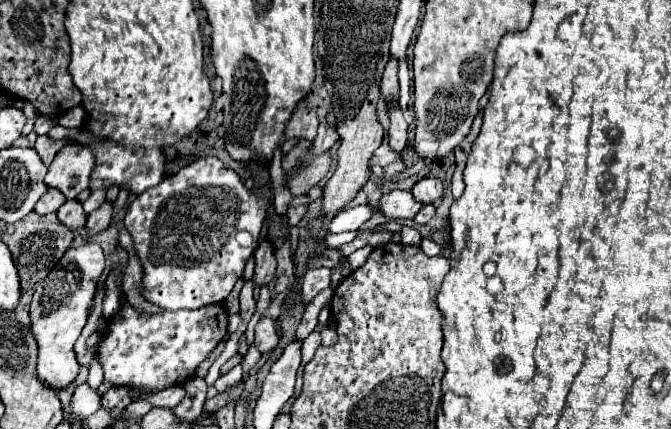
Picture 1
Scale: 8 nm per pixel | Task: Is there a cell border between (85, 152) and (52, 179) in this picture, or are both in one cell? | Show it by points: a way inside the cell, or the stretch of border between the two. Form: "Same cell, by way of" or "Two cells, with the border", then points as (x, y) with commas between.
Same cell, by way of (56, 179)

